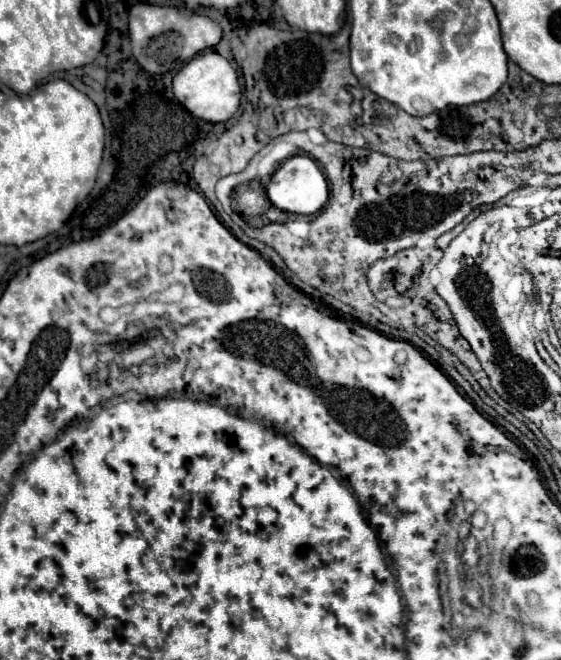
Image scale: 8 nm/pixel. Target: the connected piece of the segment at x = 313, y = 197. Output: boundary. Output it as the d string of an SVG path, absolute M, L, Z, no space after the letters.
M294 155L288 161L284 161L282 167L272 175L272 181L266 187L266 193L272 205L276 205L282 211L312 215L312 213L318 213L326 205L330 191L328 191L328 181L324 173L320 171L320 167L314 163L314 159L306 155Z

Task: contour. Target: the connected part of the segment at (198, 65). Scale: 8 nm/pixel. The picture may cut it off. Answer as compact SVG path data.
M216 51L212 53L202 53L196 55L192 61L188 61L172 81L174 87L174 97L198 119L210 121L210 123L224 123L228 121L240 107L242 99L242 87L238 83L238 73L230 65L228 59L218 55Z

